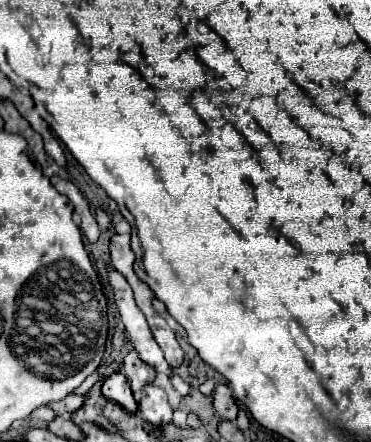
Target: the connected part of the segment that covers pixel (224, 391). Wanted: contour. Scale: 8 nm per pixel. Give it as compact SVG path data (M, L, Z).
M220 384L214 390L214 410L220 416L220 420L230 420L230 422L236 420L238 406L232 396L232 390L226 384Z

